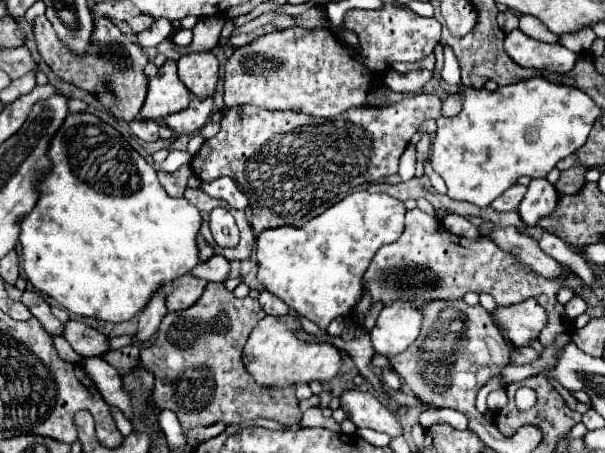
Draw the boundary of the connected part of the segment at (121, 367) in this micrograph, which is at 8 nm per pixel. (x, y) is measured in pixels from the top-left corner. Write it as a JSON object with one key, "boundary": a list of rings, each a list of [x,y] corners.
{"boundary":[[[131,344],[121,350],[111,350],[111,352],[107,352],[107,356],[103,356],[103,360],[107,360],[111,366],[115,366],[119,370],[119,374],[127,374],[127,372],[139,368],[139,348],[135,344]]]}

